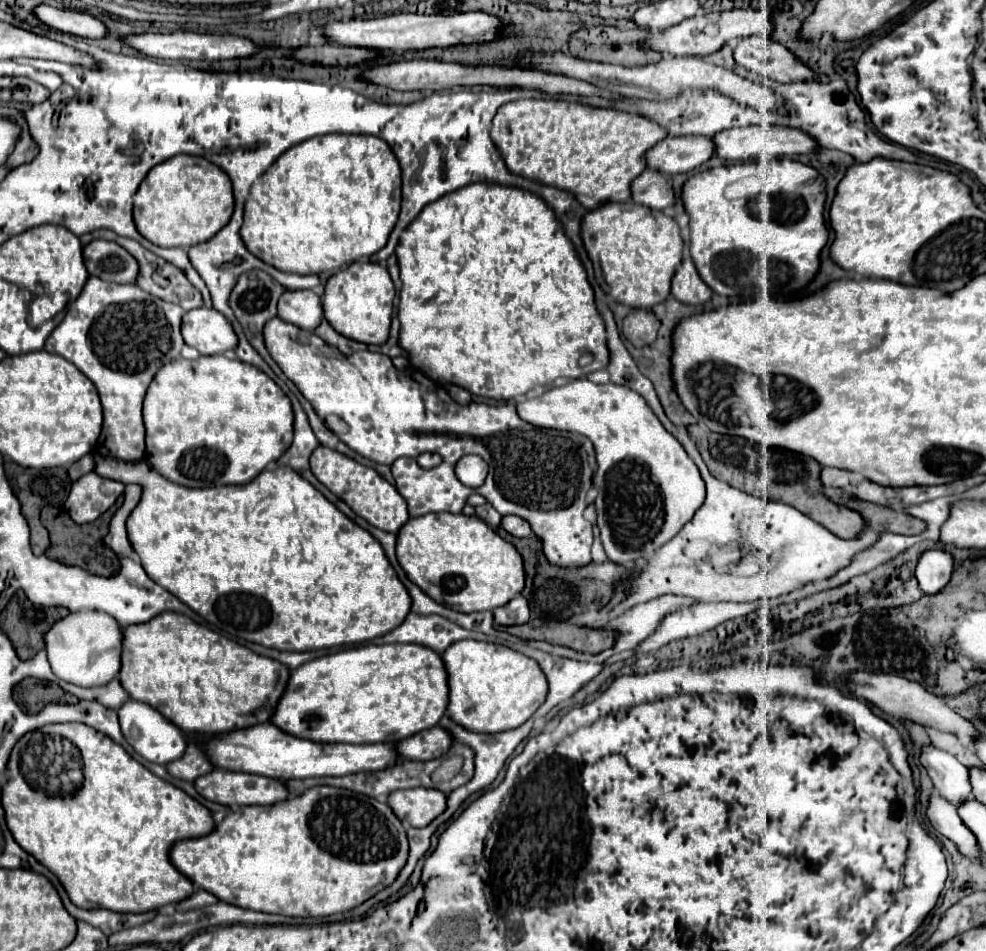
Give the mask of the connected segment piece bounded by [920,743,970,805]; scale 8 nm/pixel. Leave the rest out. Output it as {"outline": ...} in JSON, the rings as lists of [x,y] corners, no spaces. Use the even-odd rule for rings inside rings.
{"outline":[[[930,745],[922,747],[920,763],[928,771],[934,789],[952,803],[962,803],[962,799],[968,799],[970,795],[970,781],[968,781],[968,769],[948,751]]]}

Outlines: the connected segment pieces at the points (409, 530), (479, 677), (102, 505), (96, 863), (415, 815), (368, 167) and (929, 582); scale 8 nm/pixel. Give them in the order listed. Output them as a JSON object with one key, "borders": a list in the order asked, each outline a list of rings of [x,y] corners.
{"borders":[[[[428,513],[408,519],[396,537],[396,557],[406,577],[430,599],[460,613],[492,611],[524,587],[522,557],[482,519],[462,513]]],[[[472,639],[458,641],[442,653],[442,661],[444,661],[446,673],[448,673],[448,685],[450,685],[446,715],[454,723],[462,725],[464,729],[468,727],[474,733],[500,733],[506,729],[520,727],[526,719],[530,719],[534,715],[534,711],[546,699],[546,677],[544,677],[542,669],[538,667],[538,663],[508,647],[472,641]]],[[[90,471],[72,483],[64,507],[76,523],[90,523],[108,511],[122,491],[122,483],[104,479]]],[[[50,723],[50,725],[44,725],[36,731],[22,735],[22,739],[18,739],[16,745],[12,747],[6,767],[8,767],[6,783],[2,787],[2,807],[6,811],[6,825],[8,825],[14,841],[26,853],[30,853],[38,863],[48,867],[58,877],[58,881],[62,883],[62,887],[66,889],[66,893],[74,905],[78,905],[78,907],[106,907],[110,911],[142,913],[142,911],[158,909],[162,905],[178,903],[178,901],[182,901],[194,893],[192,881],[188,877],[184,877],[182,873],[178,873],[178,869],[168,859],[168,851],[170,851],[172,843],[176,843],[180,839],[208,835],[214,829],[214,819],[212,819],[210,811],[204,805],[200,805],[198,801],[194,801],[190,795],[186,795],[182,789],[176,789],[172,783],[166,783],[160,777],[156,777],[154,773],[150,773],[144,765],[134,761],[110,737],[106,737],[104,733],[92,729],[84,723]]],[[[416,787],[390,793],[388,805],[394,815],[410,827],[426,827],[432,819],[436,819],[436,815],[446,809],[446,797],[440,791]]],[[[322,135],[322,137],[312,137],[308,141],[302,141],[294,147],[290,147],[286,153],[282,153],[276,163],[272,163],[272,167],[252,185],[246,203],[244,203],[244,223],[240,227],[240,237],[246,245],[246,249],[262,259],[264,263],[272,263],[276,269],[280,271],[290,271],[290,273],[300,273],[300,275],[308,275],[308,273],[322,273],[326,271],[336,271],[340,269],[344,263],[352,263],[362,255],[374,255],[376,251],[380,251],[386,245],[386,239],[390,235],[390,231],[396,225],[398,213],[400,213],[400,185],[402,185],[402,177],[400,177],[400,165],[398,159],[394,157],[394,153],[390,151],[390,147],[380,139],[380,137],[366,137],[366,135]]],[[[934,547],[920,555],[916,565],[916,579],[924,593],[938,593],[948,581],[954,571],[954,557],[952,553]]]]}

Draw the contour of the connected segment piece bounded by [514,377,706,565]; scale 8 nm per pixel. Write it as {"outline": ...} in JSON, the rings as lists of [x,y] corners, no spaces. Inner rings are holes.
{"outline":[[[559,377],[552,386],[534,387],[526,395],[514,400],[515,404],[518,403],[516,409],[526,423],[546,429],[574,431],[594,443],[598,465],[592,477],[592,483],[598,489],[598,497],[594,501],[598,513],[596,525],[600,529],[600,539],[608,559],[618,565],[628,565],[636,559],[652,555],[694,517],[694,513],[704,503],[704,481],[694,461],[686,455],[684,447],[662,427],[662,423],[658,423],[658,419],[654,419],[654,413],[650,411],[650,407],[646,407],[646,401],[636,391],[618,387],[614,383],[596,385],[588,379],[572,380],[575,379],[565,380]]]}

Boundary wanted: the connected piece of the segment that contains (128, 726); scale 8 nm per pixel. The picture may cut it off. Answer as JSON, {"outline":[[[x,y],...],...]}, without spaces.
{"outline":[[[130,699],[118,709],[118,717],[120,717],[120,727],[122,727],[126,741],[144,759],[166,765],[178,757],[182,757],[182,753],[186,749],[186,741],[184,741],[182,733],[178,731],[178,727],[170,727],[170,723],[166,723],[166,719],[162,719],[162,715],[158,715],[152,707],[146,707],[146,703],[134,703]]]}

